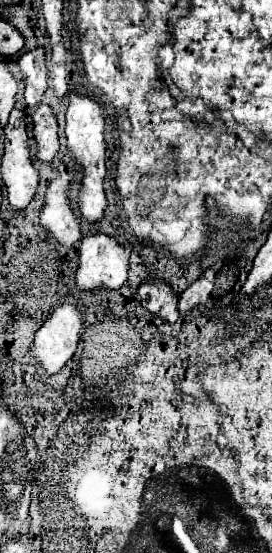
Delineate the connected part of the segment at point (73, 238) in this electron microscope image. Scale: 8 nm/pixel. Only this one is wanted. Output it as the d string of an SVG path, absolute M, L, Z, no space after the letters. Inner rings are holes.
M70 171L58 175L46 193L46 203L40 213L40 223L50 235L64 247L72 247L82 239L80 219L74 215L74 209L68 199L68 187L74 183L76 177Z

